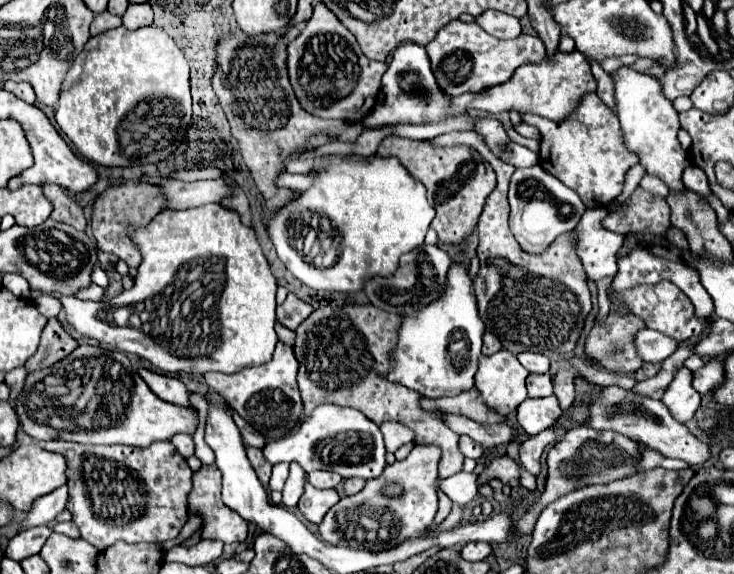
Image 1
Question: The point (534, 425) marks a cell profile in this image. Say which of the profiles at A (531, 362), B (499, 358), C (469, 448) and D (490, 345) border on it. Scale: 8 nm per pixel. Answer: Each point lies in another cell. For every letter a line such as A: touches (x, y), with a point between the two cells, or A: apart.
A: apart
B: touches (520, 403)
C: apart
D: apart

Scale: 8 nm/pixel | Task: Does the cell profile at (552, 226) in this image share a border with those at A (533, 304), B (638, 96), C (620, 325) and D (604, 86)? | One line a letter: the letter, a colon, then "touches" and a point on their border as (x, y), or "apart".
A: touches (510, 227)
B: apart
C: apart
D: apart

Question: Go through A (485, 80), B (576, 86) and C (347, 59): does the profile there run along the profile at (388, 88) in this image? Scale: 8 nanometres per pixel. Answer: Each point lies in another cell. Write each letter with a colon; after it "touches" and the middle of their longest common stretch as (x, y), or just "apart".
A: touches (434, 73)
B: touches (456, 111)
C: touches (369, 111)

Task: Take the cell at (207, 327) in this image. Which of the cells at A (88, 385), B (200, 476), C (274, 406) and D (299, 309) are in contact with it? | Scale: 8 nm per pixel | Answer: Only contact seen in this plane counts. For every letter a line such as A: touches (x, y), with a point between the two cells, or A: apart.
A: touches (117, 349)
B: apart
C: touches (243, 368)
D: touches (276, 313)

